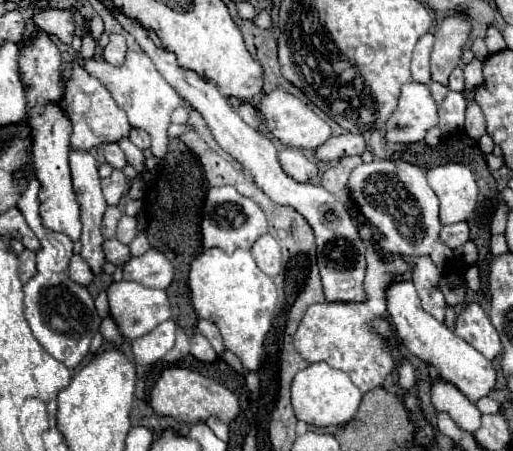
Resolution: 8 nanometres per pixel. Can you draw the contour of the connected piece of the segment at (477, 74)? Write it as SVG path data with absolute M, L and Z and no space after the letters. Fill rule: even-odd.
M473 59L473 61L465 67L465 87L467 87L467 91L473 91L473 89L477 89L479 85L485 83L481 69L483 69L483 63L481 63L479 59Z

